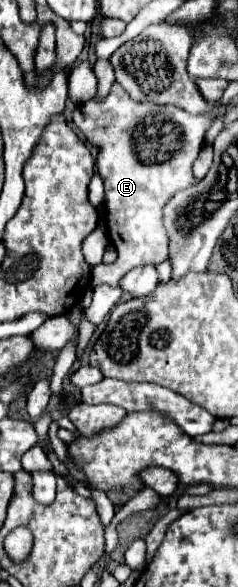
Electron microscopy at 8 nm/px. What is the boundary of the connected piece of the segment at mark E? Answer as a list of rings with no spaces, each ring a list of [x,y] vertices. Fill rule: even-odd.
[[[114,83],[110,93],[102,101],[86,101],[78,105],[72,111],[72,121],[74,125],[84,133],[84,137],[100,149],[96,157],[96,169],[98,175],[104,181],[104,209],[106,209],[106,229],[108,237],[112,241],[118,259],[112,265],[100,265],[98,269],[92,269],[92,287],[98,285],[110,285],[118,287],[122,277],[142,265],[142,263],[162,263],[168,257],[168,235],[162,219],[162,209],[164,205],[182,189],[188,189],[196,185],[198,181],[192,175],[192,163],[196,161],[204,135],[212,121],[221,112],[219,101],[213,103],[212,109],[205,114],[192,115],[186,111],[178,111],[176,107],[158,107],[158,105],[148,105],[148,103],[138,103],[134,101],[120,83]]]

